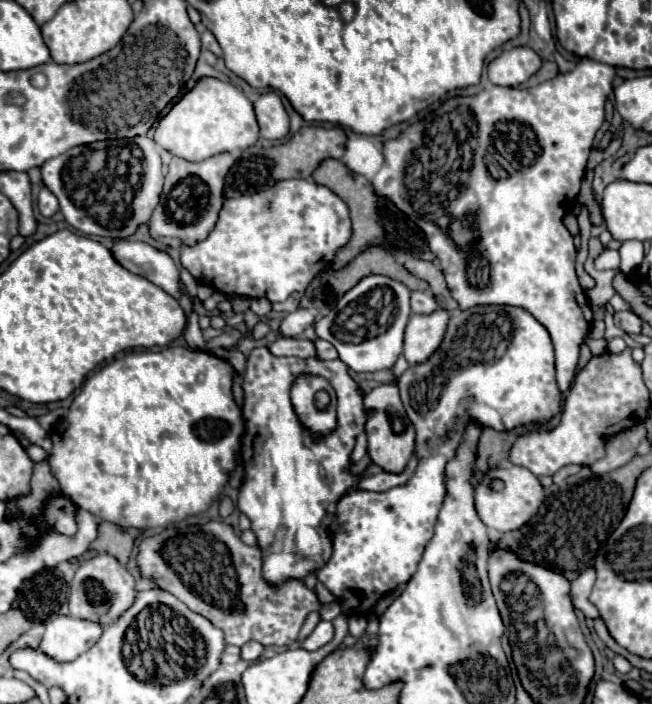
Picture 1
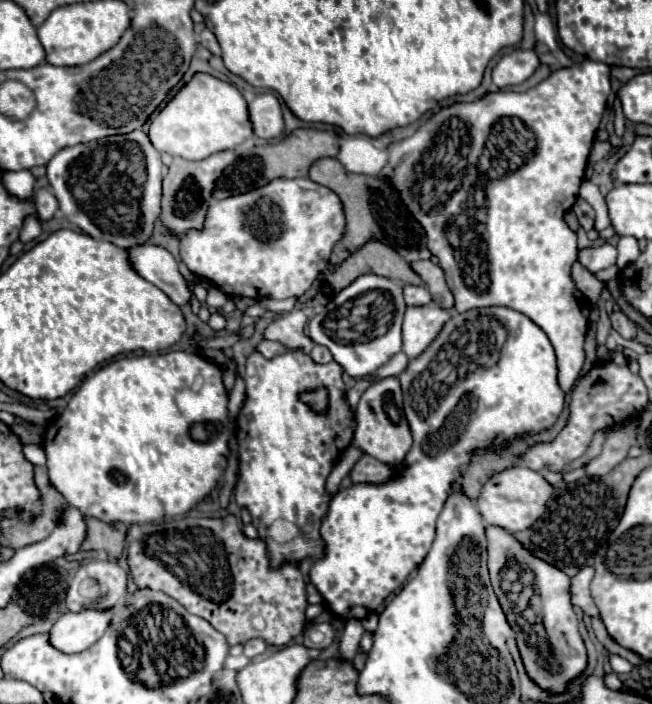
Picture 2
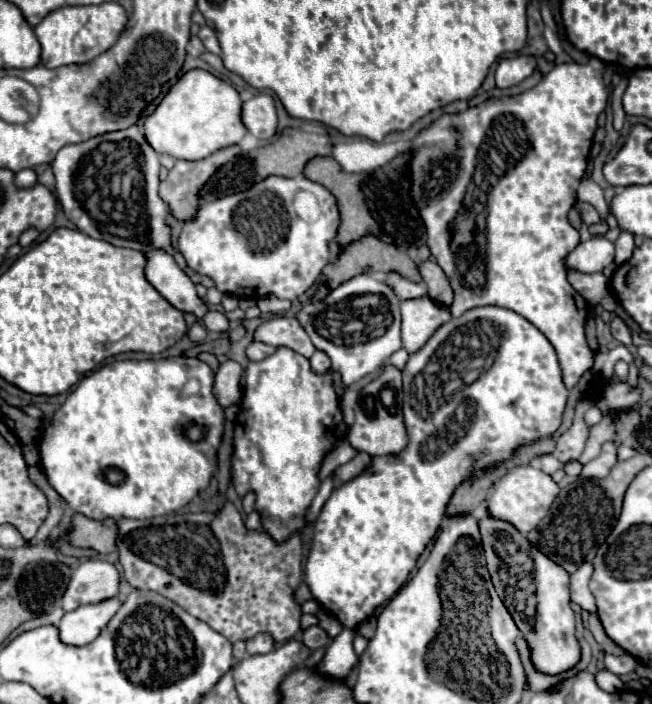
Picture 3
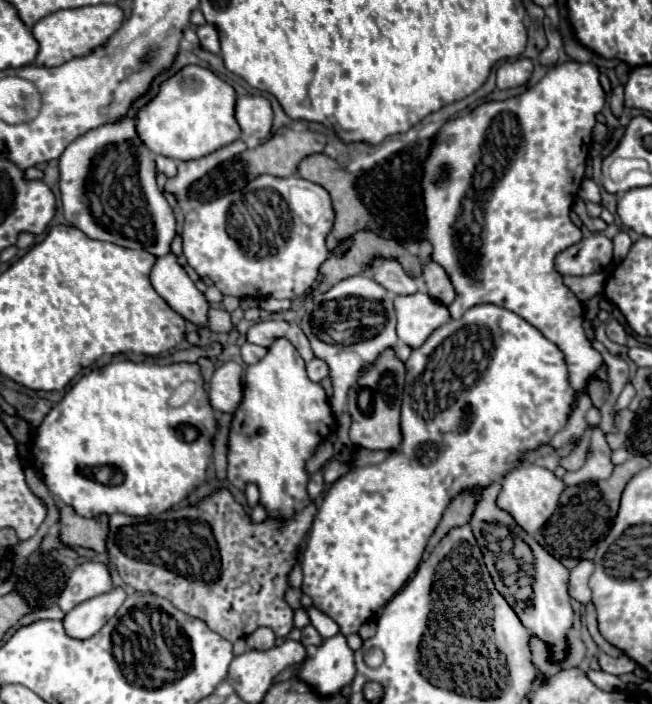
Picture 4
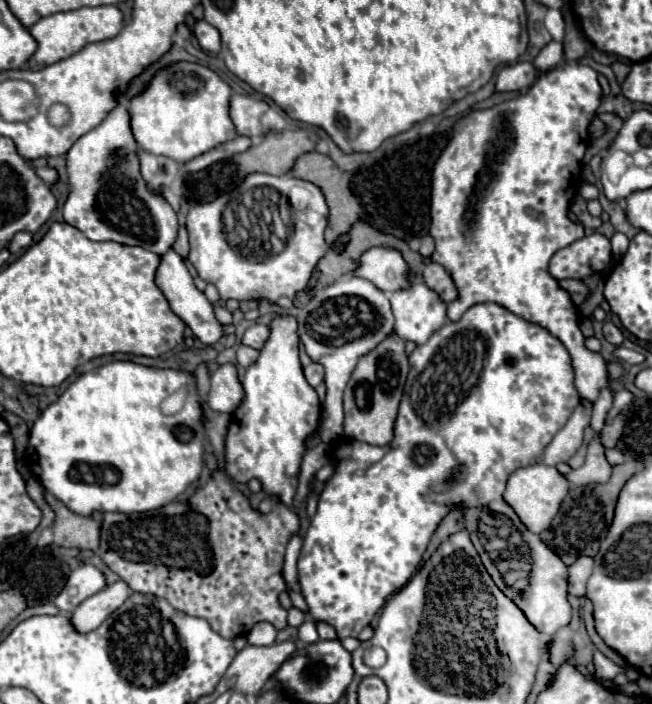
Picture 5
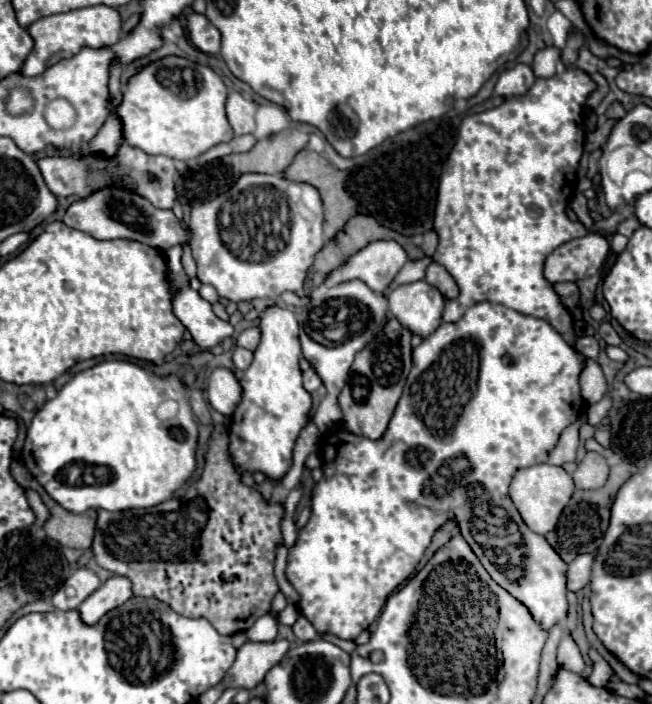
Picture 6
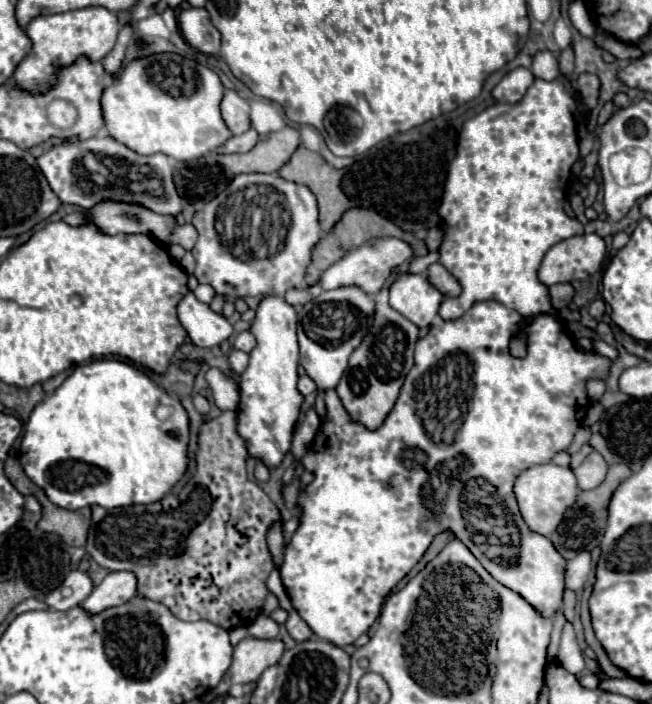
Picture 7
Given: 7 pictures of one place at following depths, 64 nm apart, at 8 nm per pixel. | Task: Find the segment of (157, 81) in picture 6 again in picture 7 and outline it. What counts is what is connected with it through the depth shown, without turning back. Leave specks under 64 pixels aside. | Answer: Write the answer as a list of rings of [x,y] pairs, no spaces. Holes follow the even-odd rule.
[[[150,54],[146,58],[130,60],[120,76],[104,88],[102,92],[102,114],[108,134],[114,140],[120,140],[134,152],[140,154],[168,154],[176,160],[196,160],[206,156],[210,150],[224,144],[232,134],[226,128],[220,116],[220,100],[222,100],[224,86],[216,72],[210,68],[188,60],[180,54]]]

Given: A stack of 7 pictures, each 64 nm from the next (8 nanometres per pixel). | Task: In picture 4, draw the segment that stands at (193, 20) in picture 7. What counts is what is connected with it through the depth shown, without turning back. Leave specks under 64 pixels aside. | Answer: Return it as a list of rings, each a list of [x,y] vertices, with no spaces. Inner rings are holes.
[[[210,24],[198,26],[196,34],[198,34],[200,44],[202,44],[204,50],[208,50],[212,54],[220,54],[220,40],[218,40],[218,32],[216,32],[214,26],[210,26]]]

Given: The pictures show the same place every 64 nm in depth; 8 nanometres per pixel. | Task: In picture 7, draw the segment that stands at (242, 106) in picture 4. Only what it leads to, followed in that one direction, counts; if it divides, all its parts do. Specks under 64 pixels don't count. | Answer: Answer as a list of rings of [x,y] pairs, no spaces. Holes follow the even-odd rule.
[[[226,90],[220,102],[220,112],[232,134],[242,134],[250,128],[250,106],[234,90]]]

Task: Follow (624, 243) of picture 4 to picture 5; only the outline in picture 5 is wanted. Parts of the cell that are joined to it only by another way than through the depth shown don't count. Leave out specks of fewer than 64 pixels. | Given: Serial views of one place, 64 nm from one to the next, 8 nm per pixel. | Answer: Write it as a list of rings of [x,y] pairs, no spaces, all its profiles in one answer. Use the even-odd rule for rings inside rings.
[[[616,232],[616,234],[612,236],[612,254],[614,254],[614,256],[622,256],[622,254],[626,252],[626,248],[628,248],[628,242],[630,242],[630,240],[628,240],[624,234],[618,234],[618,232]]]

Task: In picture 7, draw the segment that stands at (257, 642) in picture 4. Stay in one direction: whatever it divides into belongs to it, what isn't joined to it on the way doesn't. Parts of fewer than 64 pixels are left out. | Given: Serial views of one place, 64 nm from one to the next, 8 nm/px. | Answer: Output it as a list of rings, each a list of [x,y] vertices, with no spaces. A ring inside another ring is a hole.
[[[260,614],[250,626],[248,626],[248,632],[250,632],[250,636],[254,636],[254,638],[276,638],[278,636],[278,624],[272,620],[272,618],[268,618],[266,614]]]

